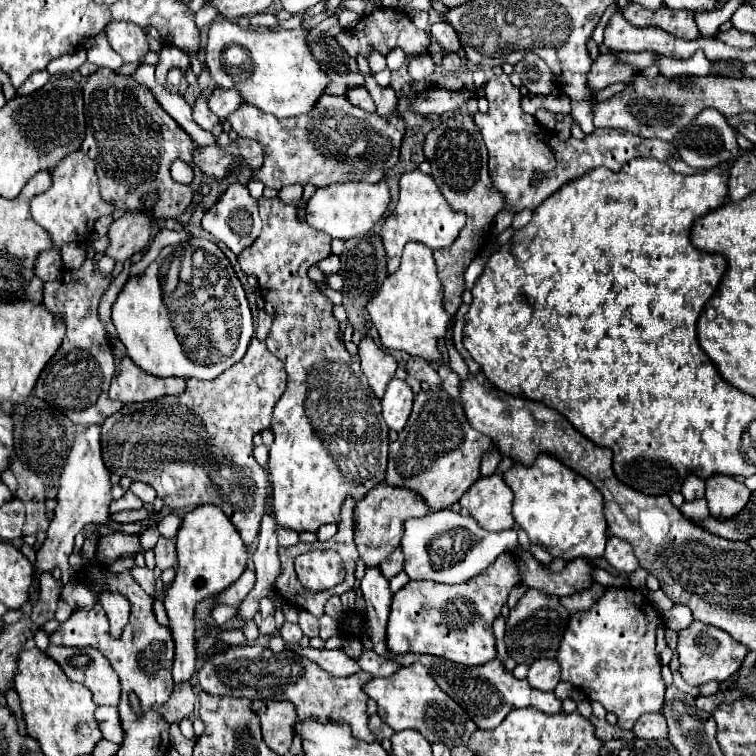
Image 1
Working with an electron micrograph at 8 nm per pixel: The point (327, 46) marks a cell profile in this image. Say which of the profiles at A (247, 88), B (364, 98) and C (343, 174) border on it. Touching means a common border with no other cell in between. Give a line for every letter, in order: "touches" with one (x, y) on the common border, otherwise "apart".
A: touches (317, 61)
B: touches (354, 87)
C: touches (334, 95)

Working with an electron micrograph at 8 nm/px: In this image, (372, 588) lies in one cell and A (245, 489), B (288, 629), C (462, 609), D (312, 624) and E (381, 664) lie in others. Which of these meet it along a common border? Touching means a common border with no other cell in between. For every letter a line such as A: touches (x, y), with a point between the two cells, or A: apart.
A: apart
B: apart
C: touches (386, 626)
D: apart
E: touches (384, 656)

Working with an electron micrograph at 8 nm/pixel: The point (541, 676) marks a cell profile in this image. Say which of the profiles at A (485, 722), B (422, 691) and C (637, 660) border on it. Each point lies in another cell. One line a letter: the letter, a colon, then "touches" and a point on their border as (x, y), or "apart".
A: touches (535, 687)
B: apart
C: touches (559, 667)

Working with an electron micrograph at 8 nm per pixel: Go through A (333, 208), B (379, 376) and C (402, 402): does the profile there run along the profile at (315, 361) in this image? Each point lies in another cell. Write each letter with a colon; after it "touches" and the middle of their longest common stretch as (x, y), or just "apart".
A: touches (319, 229)
B: touches (367, 378)
C: touches (382, 415)

